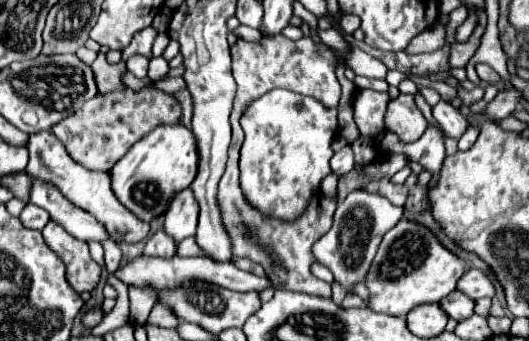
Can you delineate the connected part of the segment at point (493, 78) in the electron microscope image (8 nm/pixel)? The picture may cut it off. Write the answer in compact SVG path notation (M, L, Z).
M477 63L475 69L481 80L486 82L497 82L501 80L499 74L486 63Z

